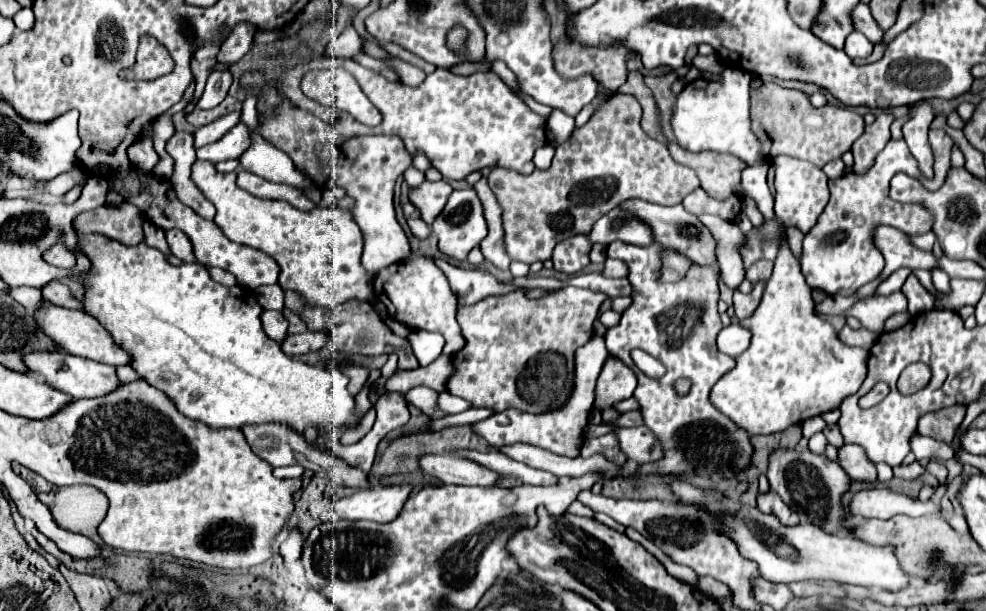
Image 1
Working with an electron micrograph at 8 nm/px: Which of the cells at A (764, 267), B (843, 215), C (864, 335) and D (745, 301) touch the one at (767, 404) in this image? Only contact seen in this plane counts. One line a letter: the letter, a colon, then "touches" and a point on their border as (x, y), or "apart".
A: touches (771, 272)
B: touches (804, 276)
C: touches (851, 345)
D: touches (757, 305)

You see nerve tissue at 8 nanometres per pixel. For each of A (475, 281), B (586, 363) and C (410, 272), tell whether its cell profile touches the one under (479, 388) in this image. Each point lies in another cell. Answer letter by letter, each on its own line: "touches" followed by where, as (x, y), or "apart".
A: touches (487, 297)
B: touches (566, 402)
C: touches (460, 333)

